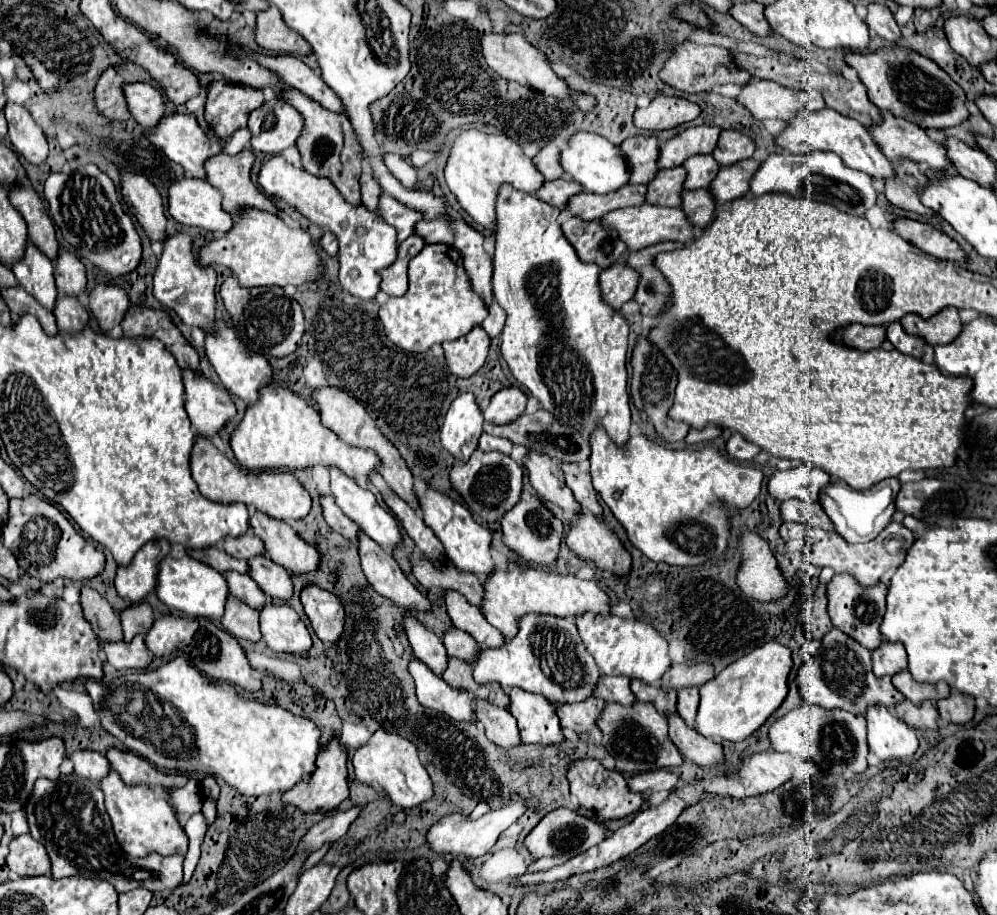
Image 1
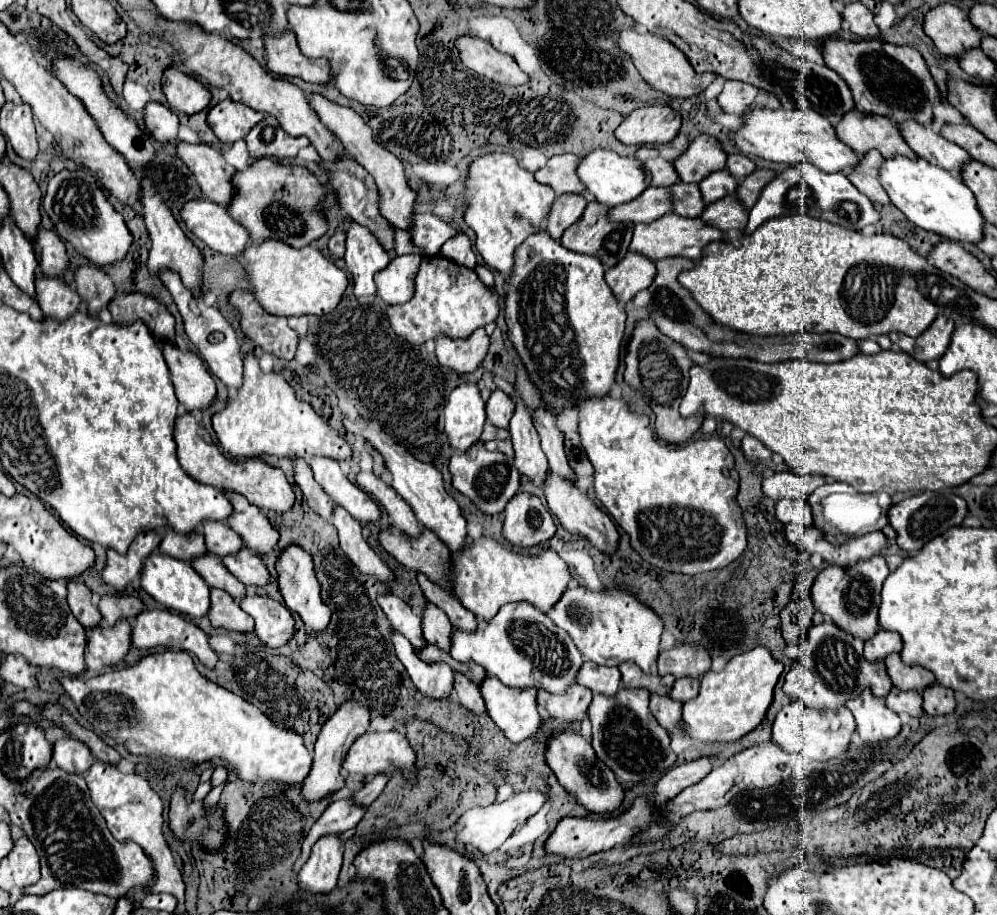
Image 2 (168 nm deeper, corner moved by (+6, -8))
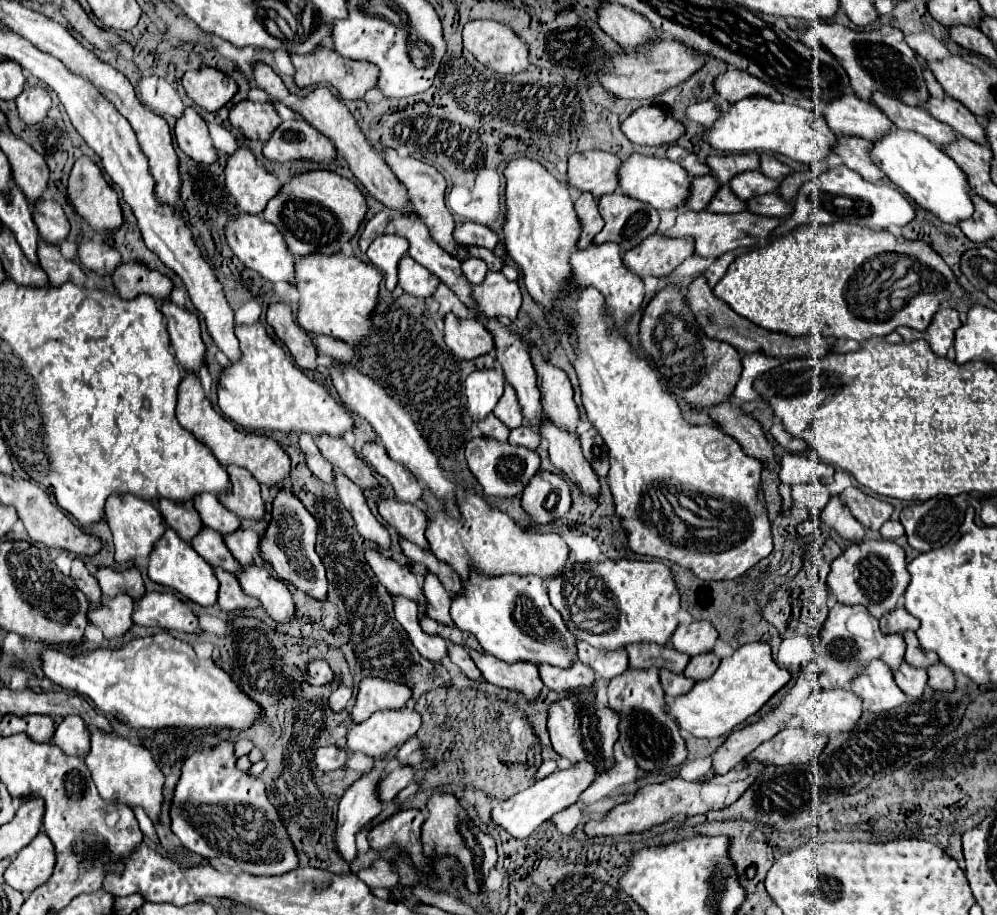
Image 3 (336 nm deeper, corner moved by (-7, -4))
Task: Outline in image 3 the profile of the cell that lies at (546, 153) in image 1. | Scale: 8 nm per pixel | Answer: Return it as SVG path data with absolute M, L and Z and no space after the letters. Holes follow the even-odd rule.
M602 150L572 154L568 158L566 182L580 192L588 190L594 194L594 198L600 198L604 194L612 194L618 188L618 166L620 158Z

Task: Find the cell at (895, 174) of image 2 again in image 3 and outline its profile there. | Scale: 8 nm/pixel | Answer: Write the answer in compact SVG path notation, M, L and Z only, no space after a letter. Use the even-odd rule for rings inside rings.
M892 128L884 138L874 142L870 156L892 184L942 222L958 226L974 214L974 202L970 198L970 186L964 170L960 170L960 166L956 166L956 162L952 162L952 158L948 158L944 150L936 148L928 138L910 130Z

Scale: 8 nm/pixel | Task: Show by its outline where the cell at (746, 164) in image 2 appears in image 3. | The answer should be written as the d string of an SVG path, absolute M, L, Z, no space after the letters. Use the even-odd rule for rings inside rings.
M760 154L760 168L758 168L764 176L768 176L768 178L774 178L774 180L778 180L778 178L784 178L784 174L788 174L790 172L790 168L786 166L786 164L782 164L782 162L778 162L774 156L770 156L770 154Z

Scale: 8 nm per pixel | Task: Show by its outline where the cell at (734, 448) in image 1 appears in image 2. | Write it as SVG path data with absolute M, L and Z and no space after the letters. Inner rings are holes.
M747 434L747 436L743 438L741 448L743 448L743 454L745 454L749 460L767 460L767 458L773 456L773 452L771 452L765 444L761 444L755 436L751 436L751 434Z

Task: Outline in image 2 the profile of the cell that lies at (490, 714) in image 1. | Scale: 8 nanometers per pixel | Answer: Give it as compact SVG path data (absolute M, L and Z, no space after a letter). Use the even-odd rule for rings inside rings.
M455 672L455 682L453 682L453 688L457 692L457 698L459 702L469 708L471 712L475 714L485 714L485 702L483 702L483 696L479 692L479 686L475 682L471 682L465 674L461 672Z

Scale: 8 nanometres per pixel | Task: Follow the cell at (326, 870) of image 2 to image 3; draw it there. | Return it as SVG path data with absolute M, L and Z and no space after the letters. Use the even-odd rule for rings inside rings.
M376 760L372 774L356 780L342 796L338 808L338 822L334 830L334 846L344 862L356 858L356 834L380 814L382 804L376 800L376 784L386 760Z

